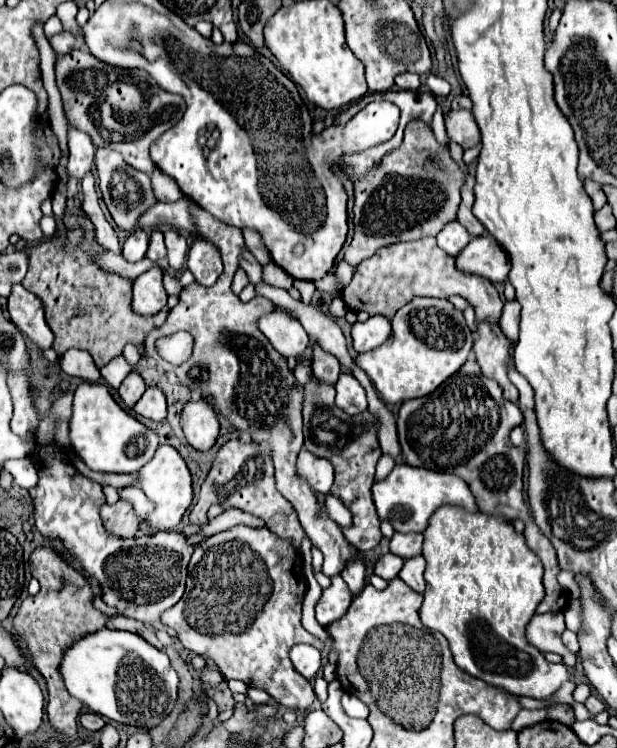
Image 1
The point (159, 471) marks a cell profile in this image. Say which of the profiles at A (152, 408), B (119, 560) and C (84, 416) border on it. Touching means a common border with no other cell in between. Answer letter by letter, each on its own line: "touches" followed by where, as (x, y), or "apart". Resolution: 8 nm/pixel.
A: apart
B: touches (162, 531)
C: touches (151, 458)

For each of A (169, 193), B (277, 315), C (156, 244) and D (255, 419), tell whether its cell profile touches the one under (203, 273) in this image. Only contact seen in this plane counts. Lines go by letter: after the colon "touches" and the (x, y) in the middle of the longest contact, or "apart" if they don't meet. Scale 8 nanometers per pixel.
A: apart
B: apart
C: apart
D: touches (221, 260)

